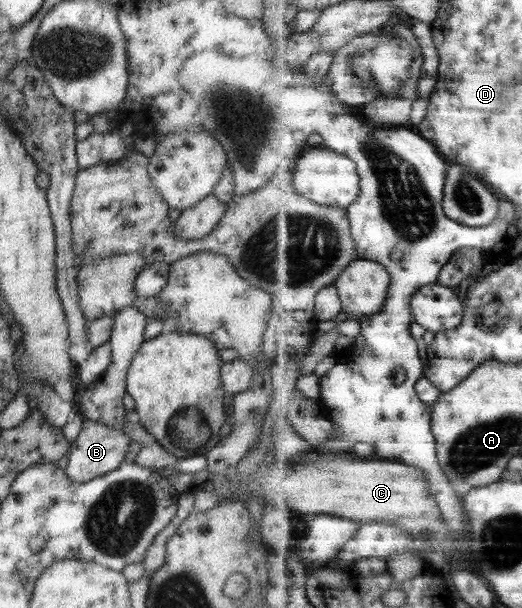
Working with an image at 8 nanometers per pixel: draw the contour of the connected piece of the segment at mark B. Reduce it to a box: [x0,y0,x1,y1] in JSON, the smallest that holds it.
[64,418,130,485]

